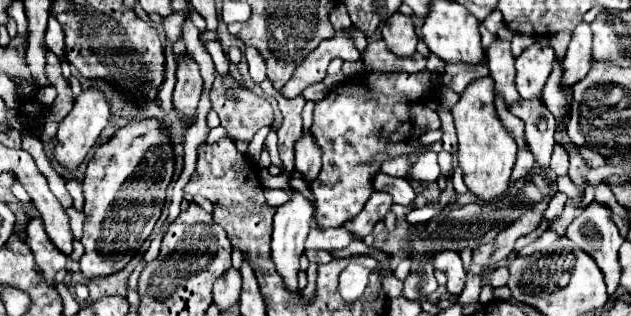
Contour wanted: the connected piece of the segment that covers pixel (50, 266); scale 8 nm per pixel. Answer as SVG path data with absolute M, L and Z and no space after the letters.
M32 218L28 222L26 244L30 246L30 250L34 254L34 260L36 260L36 266L40 268L42 280L46 280L46 284L54 284L58 270L62 270L66 264L66 256L50 242L40 218Z

